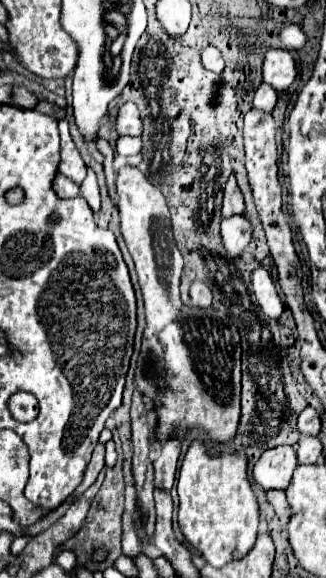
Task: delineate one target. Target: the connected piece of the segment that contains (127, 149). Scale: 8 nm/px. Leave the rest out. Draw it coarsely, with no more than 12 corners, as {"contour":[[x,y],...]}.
{"contour":[[122,136],[116,142],[116,152],[132,156],[142,150],[140,138]]}

